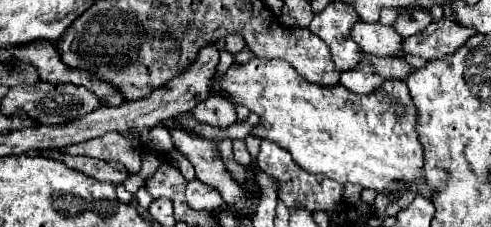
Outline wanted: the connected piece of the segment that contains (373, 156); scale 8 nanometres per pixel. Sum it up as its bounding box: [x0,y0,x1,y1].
[218,58,430,200]

